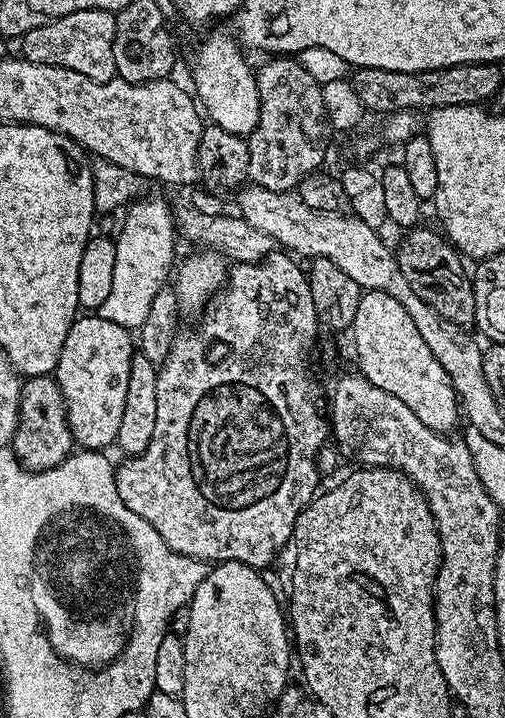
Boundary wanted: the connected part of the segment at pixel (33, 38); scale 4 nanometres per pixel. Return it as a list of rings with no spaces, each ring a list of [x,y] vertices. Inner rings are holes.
[[[78,10],[78,14],[66,14],[66,18],[58,18],[46,22],[46,26],[38,26],[30,30],[22,38],[24,44],[23,59],[35,64],[49,64],[50,66],[62,66],[66,70],[78,70],[78,74],[86,74],[94,82],[110,82],[117,79],[114,66],[114,26],[115,15],[106,10]]]

